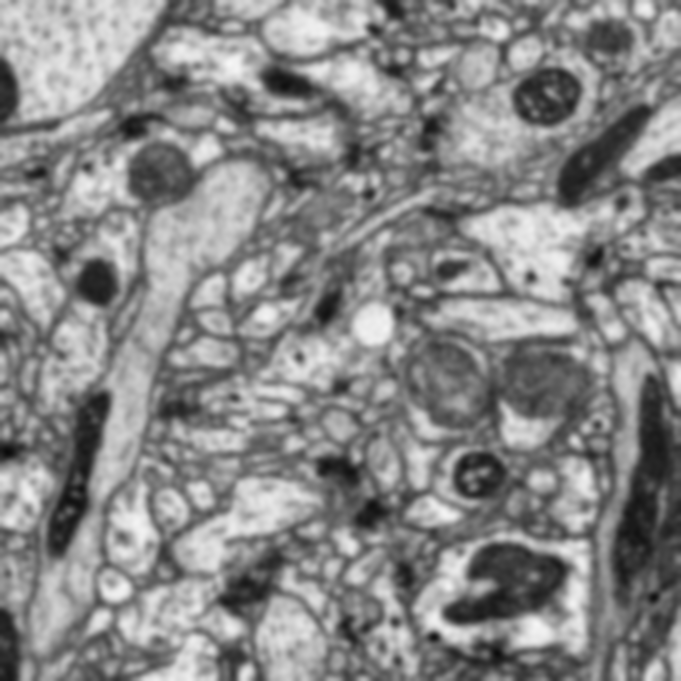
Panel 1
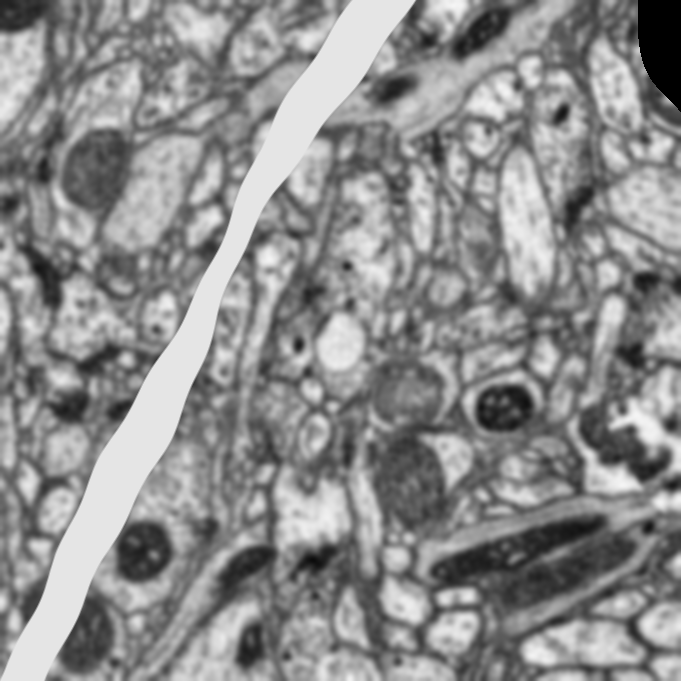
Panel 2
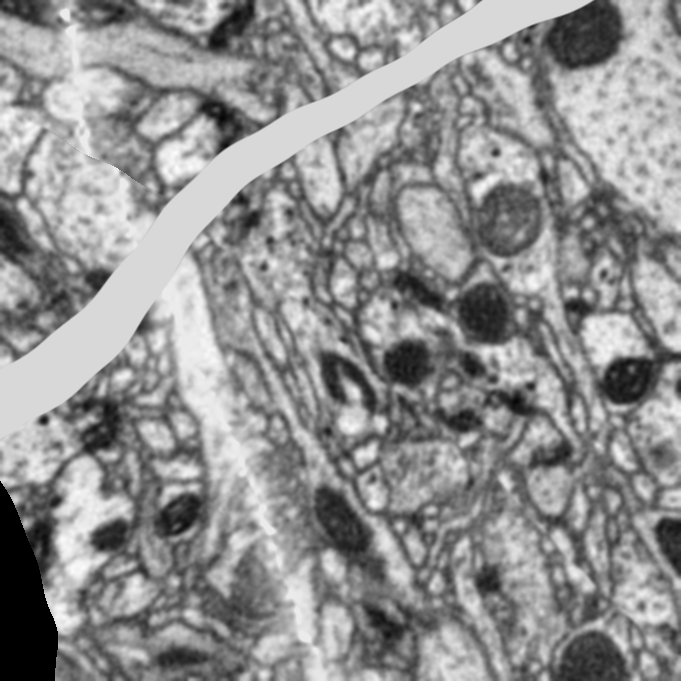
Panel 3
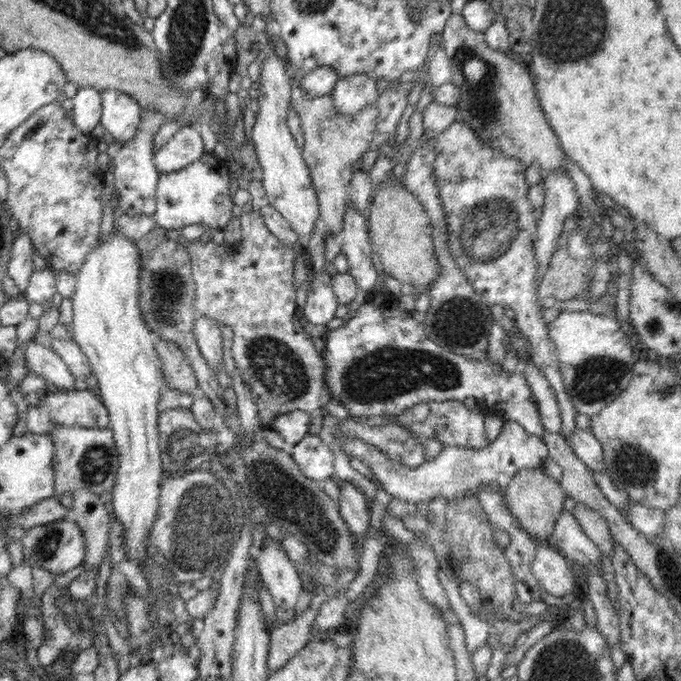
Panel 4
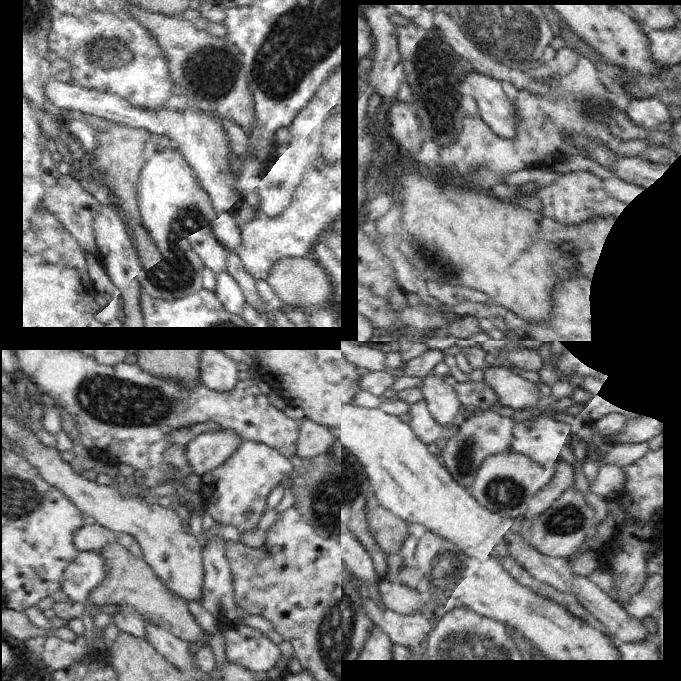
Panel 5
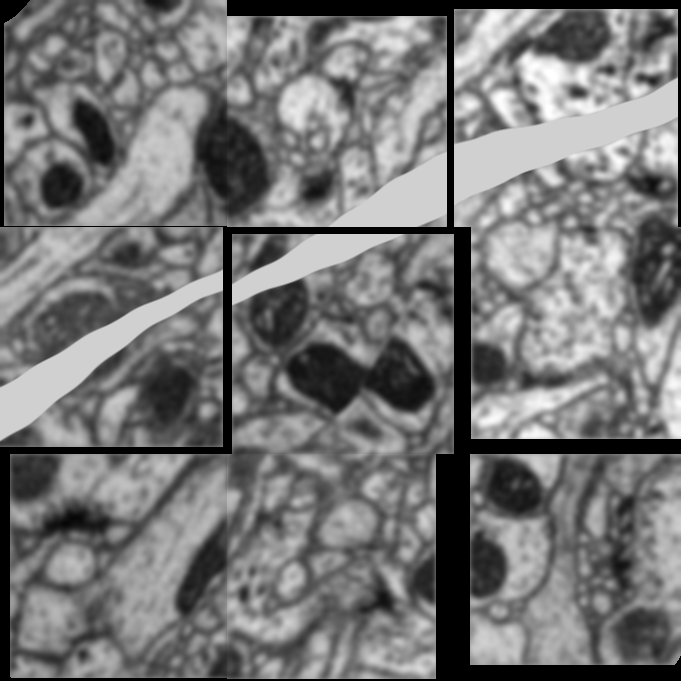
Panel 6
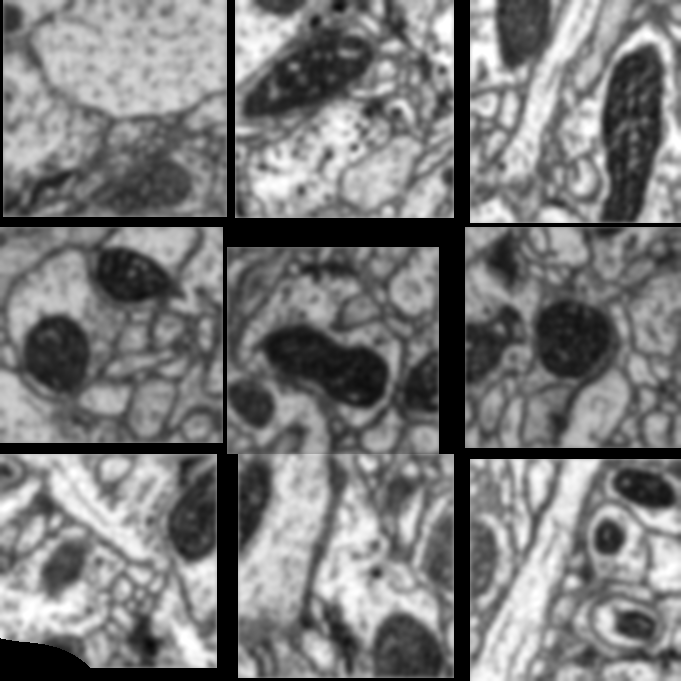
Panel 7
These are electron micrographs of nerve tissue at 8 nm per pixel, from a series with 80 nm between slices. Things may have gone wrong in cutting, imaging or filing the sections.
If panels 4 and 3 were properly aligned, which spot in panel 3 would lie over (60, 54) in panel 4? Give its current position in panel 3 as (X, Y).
(13, 54)

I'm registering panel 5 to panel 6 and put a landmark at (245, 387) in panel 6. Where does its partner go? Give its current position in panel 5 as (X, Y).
(402, 35)

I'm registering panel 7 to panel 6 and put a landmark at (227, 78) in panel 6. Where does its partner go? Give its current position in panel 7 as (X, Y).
(623, 308)

